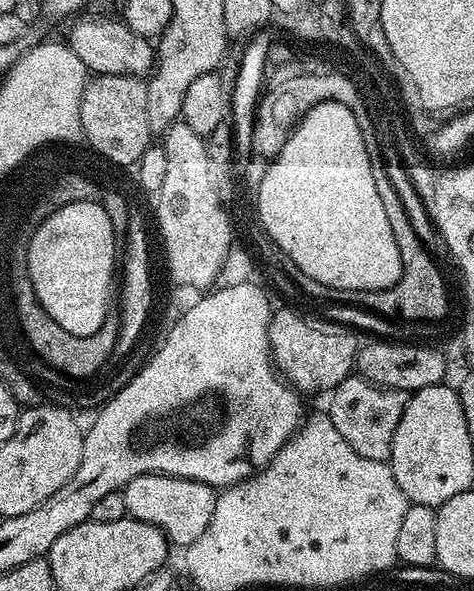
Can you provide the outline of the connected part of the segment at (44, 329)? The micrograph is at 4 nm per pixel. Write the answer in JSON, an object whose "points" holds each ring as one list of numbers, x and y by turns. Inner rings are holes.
{"points":[[28,278,23,284,17,284,17,291,18,308,26,332,29,333,29,338,33,341,35,348,46,356,45,361,49,361,55,373,63,372,66,376,75,376,76,379,82,380,85,376,96,375,106,363,111,362,119,329,117,319,107,318,100,326,100,330,96,330,96,334,87,336,68,334,68,330,64,330,64,326,60,326,60,322,56,322,48,314,48,310,44,310,44,306,40,306,40,298,36,298,36,290]]}

